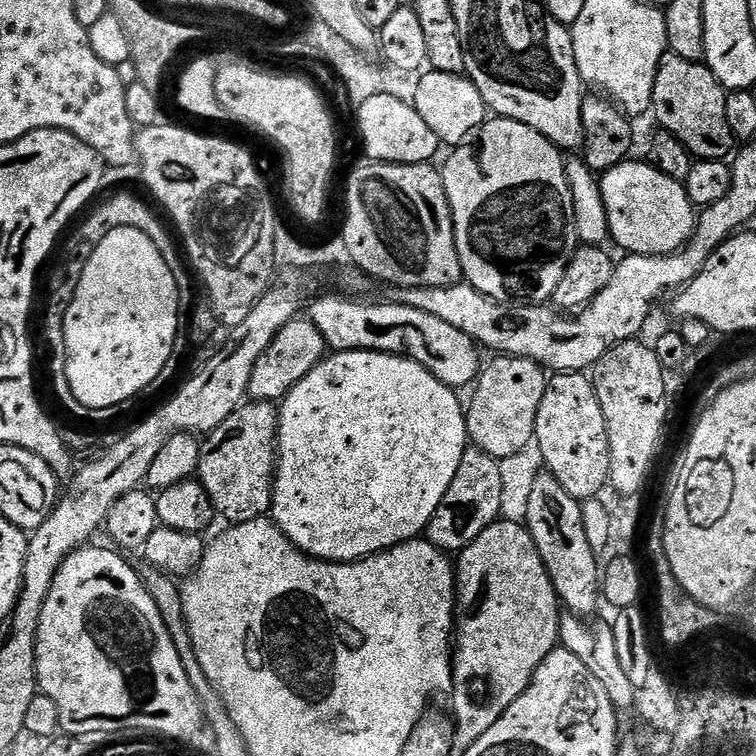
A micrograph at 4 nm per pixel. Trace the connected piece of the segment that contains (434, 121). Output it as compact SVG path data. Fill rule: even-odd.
M428 70L420 78L416 84L414 103L426 126L430 126L430 130L438 134L441 145L459 146L486 123L489 110L484 104L482 94L478 94L478 86L474 86L474 82L467 75Z

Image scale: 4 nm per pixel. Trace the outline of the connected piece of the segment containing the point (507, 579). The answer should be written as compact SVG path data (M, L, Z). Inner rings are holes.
M501 518L492 524L470 546L459 553L456 570L456 619L454 621L454 651L452 654L451 715L456 736L453 753L462 754L510 710L510 702L530 686L534 670L558 647L562 605L548 577L546 566L534 546L534 538L523 523Z

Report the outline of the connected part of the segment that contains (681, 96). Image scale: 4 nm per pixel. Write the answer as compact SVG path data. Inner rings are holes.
M671 50L661 58L651 111L660 119L659 127L677 139L692 158L727 161L733 155L734 137L730 122L726 122L727 101L728 92L707 63L675 56Z

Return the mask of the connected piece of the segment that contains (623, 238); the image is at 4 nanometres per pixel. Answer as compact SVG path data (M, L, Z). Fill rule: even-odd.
M629 158L609 168L599 177L599 182L609 235L614 244L616 240L618 247L625 248L625 253L633 256L669 256L671 252L679 252L691 240L692 233L696 231L697 209L690 202L683 183L663 173L655 164Z

